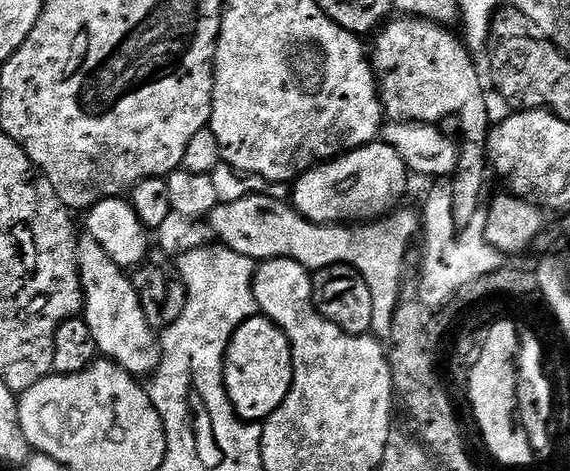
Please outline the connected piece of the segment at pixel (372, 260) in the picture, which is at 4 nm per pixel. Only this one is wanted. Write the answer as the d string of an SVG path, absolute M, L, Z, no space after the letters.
M251 193L231 203L219 202L218 208L208 216L209 225L215 230L217 242L224 247L231 247L236 253L255 261L267 259L291 259L301 267L313 273L320 265L331 263L347 263L364 277L368 289L372 289L372 332L379 340L389 340L392 333L392 317L397 309L402 291L402 274L406 271L406 254L420 235L420 215L416 210L391 210L389 213L373 221L361 225L323 225L305 219L289 202L270 203L266 207L265 194Z

